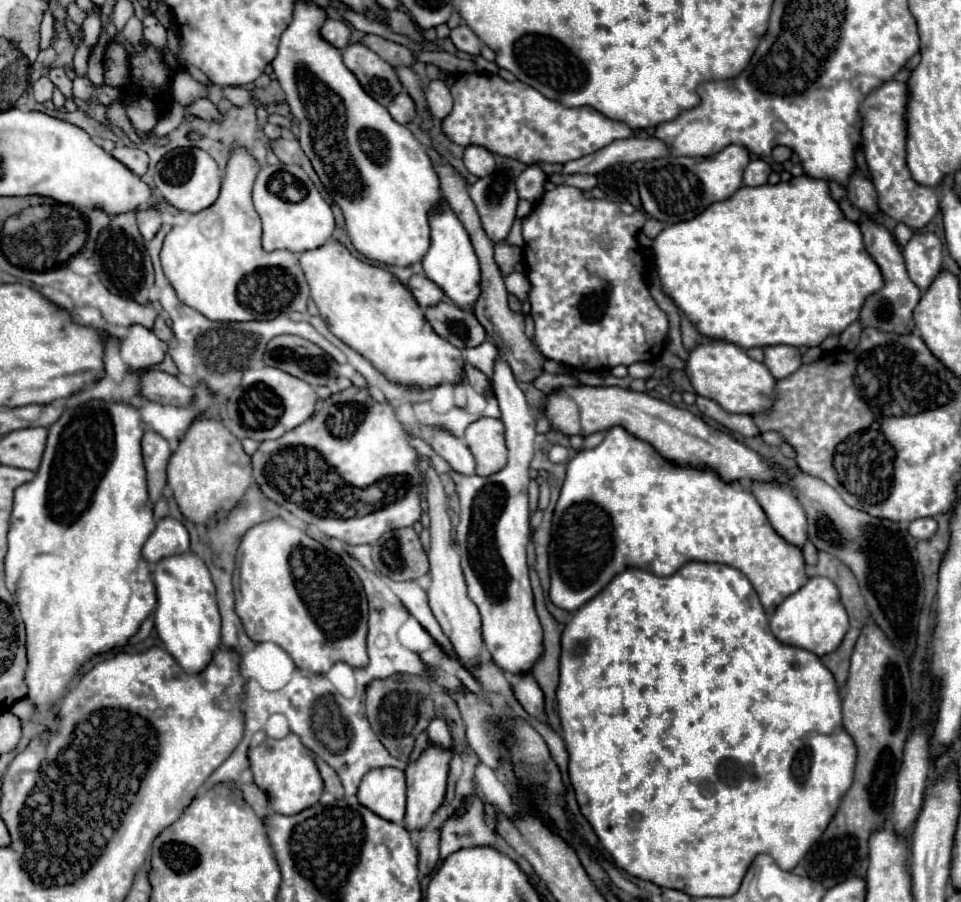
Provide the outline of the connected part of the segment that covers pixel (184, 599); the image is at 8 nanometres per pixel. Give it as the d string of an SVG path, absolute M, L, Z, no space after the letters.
M193 552L165 558L153 566L153 582L157 590L155 628L165 650L187 674L201 674L221 646L221 616L205 562Z

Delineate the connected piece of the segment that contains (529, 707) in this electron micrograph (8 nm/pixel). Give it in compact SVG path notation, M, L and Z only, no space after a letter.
M531 674L519 676L519 682L513 686L513 692L529 716L533 716L541 722L547 722L543 692Z

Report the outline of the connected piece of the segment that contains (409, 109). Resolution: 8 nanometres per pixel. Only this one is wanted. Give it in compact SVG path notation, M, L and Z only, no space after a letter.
M401 92L397 98L393 98L393 102L387 106L387 110L393 116L393 120L399 124L409 124L411 120L417 118L417 106L407 92Z

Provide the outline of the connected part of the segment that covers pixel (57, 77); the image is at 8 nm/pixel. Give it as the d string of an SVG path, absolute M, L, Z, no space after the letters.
M49 68L49 80L63 92L63 96L65 96L65 110L69 110L69 112L73 112L77 106L75 106L75 102L73 102L73 92L71 92L71 88L73 88L73 82L67 78L67 74L65 74L65 70L63 68Z

